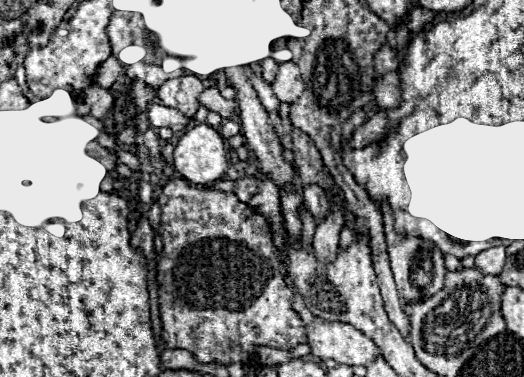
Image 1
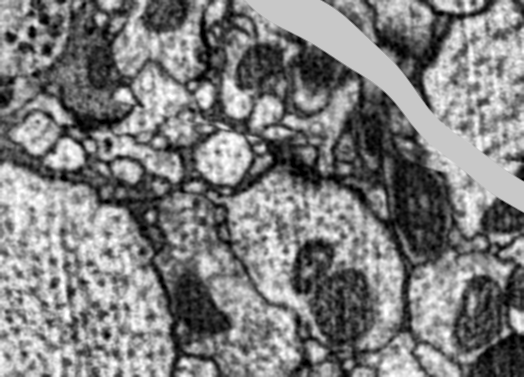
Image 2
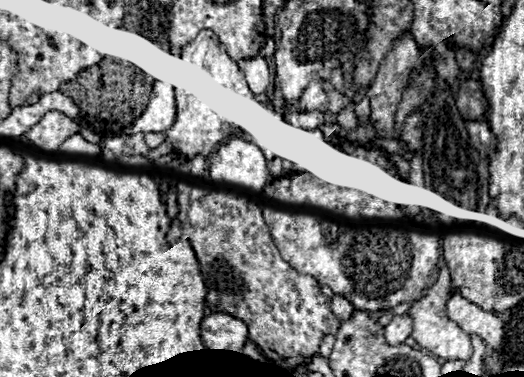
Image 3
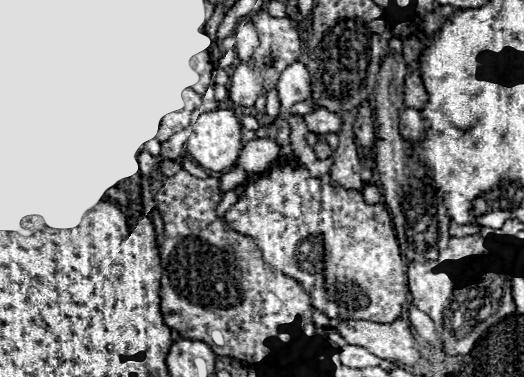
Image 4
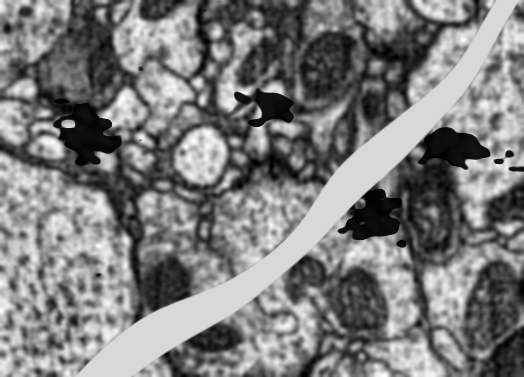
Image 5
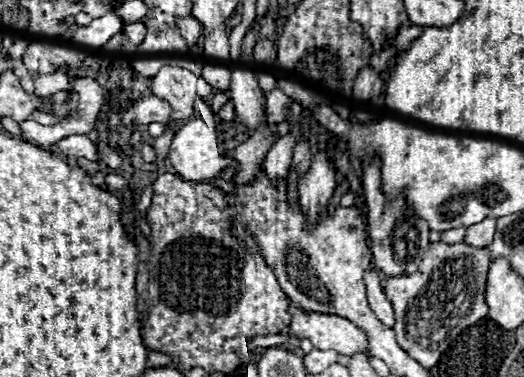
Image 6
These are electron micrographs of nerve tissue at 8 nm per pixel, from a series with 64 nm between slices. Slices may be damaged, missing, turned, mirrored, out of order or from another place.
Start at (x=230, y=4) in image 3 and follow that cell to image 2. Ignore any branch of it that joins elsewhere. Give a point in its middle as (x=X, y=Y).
(x=166, y=25)

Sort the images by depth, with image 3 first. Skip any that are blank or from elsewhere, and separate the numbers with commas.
3, 2, 5, 4, 6, 1

